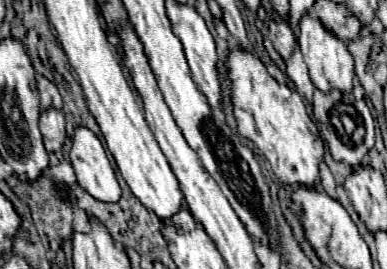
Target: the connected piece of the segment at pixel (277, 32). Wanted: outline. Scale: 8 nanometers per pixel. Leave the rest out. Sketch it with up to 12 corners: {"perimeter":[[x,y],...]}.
{"perimeter":[[269,21],[269,39],[287,59],[295,49],[289,25]]}

